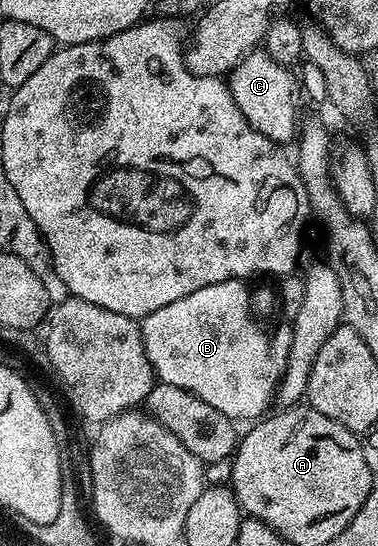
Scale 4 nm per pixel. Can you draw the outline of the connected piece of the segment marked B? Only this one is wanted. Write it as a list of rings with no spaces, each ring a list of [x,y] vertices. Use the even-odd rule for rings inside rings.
[[[241,278],[208,284],[208,288],[192,292],[192,296],[180,296],[180,300],[175,300],[173,304],[156,308],[156,312],[141,319],[140,325],[144,348],[158,382],[176,384],[176,388],[184,388],[200,396],[204,404],[212,404],[216,412],[224,412],[224,416],[229,418],[258,420],[271,409],[270,401],[275,401],[278,384],[286,372],[292,336],[290,326],[286,324],[270,335],[258,327],[258,322],[250,311],[250,294],[246,291],[246,285]]]

